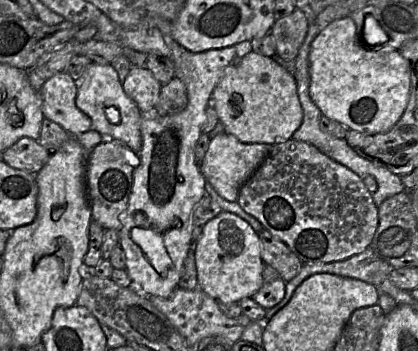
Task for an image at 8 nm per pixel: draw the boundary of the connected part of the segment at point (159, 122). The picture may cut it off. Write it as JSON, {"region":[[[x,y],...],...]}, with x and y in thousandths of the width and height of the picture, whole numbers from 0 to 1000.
{"region":[[[383,57],[373,74],[404,128],[416,179],[419,217],[445,242],[450,293],[428,322],[409,330],[342,328],[335,353],[340,416],[330,436],[330,470],[318,487],[318,530],[297,610],[297,638],[285,655],[285,701],[301,735],[301,775],[318,809],[306,821],[342,840],[368,840],[397,849],[426,818],[443,738],[462,698],[459,607],[474,575],[493,553],[493,510],[467,456],[464,422],[483,382],[493,345],[493,313],[507,299],[507,265],[526,231],[536,197],[567,162],[562,131],[502,140],[490,148],[457,148],[423,123],[409,97],[411,63]]]}

